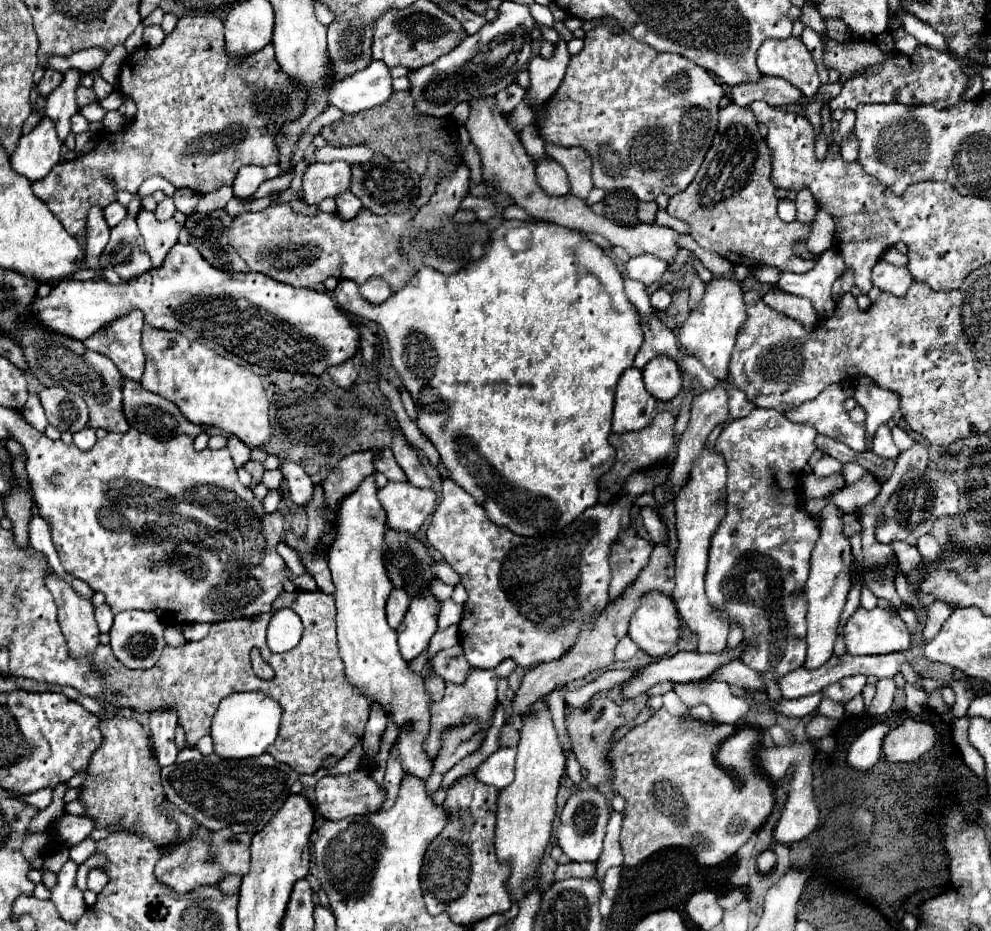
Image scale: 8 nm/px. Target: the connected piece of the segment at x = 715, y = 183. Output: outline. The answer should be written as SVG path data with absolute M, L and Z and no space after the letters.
M728 104L720 108L718 130L706 158L692 180L680 194L670 196L668 214L688 226L688 234L700 248L714 252L732 264L742 266L776 266L782 272L808 272L814 260L794 254L798 244L806 244L812 224L782 222L778 218L776 186L770 176L770 150L758 132L754 114L748 108Z

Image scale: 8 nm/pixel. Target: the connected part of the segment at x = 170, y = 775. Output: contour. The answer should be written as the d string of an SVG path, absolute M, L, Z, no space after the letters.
M184 748L172 766L160 770L160 778L166 798L186 814L192 814L200 826L256 834L282 808L290 796L290 786L300 774L282 762L276 762L270 754L246 760L226 760L218 754L202 756L196 748Z

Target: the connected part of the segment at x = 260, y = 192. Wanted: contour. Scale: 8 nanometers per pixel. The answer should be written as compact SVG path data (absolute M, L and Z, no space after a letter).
M289 172L288 174L284 174L263 182L250 199L255 200L286 189L289 177L294 177L294 172Z

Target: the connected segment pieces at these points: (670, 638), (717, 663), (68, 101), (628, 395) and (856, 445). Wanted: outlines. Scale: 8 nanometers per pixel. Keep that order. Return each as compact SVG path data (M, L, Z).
M652 592L630 618L628 636L652 658L666 656L680 640L680 618L670 596Z
M742 640L736 648L724 648L720 654L700 654L700 652L678 652L674 656L666 656L646 668L640 670L640 676L628 682L624 690L626 698L634 698L644 694L658 682L690 682L690 680L704 680L708 674L716 672L720 666L742 660L744 652L748 650L748 642Z
M76 68L66 70L62 84L46 98L46 114L56 122L56 130L62 140L70 132L70 118L78 112L76 88L80 84L82 74L84 72Z
M628 368L616 386L612 432L624 434L648 426L654 402L656 398L648 394L642 382L642 372L638 368Z
M836 382L832 386L828 386L818 398L812 400L812 406L796 406L796 408L788 408L788 410L782 410L782 414L790 420L790 422L796 422L796 424L806 424L806 426L812 426L816 428L818 434L824 434L832 440L838 440L846 446L850 446L852 450L856 452L862 452L864 450L864 424L858 426L854 424L850 418L848 418L848 412L844 410L844 402L846 398L852 396L852 388L846 386L846 382Z

